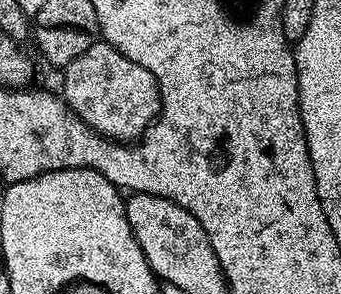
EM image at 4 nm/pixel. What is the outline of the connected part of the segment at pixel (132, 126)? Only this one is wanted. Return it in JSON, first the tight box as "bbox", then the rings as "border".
{"bbox":[63,41,161,139],"border":[[[104,41],[93,43],[87,53],[79,53],[79,57],[63,69],[63,75],[63,98],[69,108],[106,139],[140,139],[161,111],[161,94],[155,77],[151,77],[143,65],[135,65],[135,61],[123,57],[123,53]]]}

